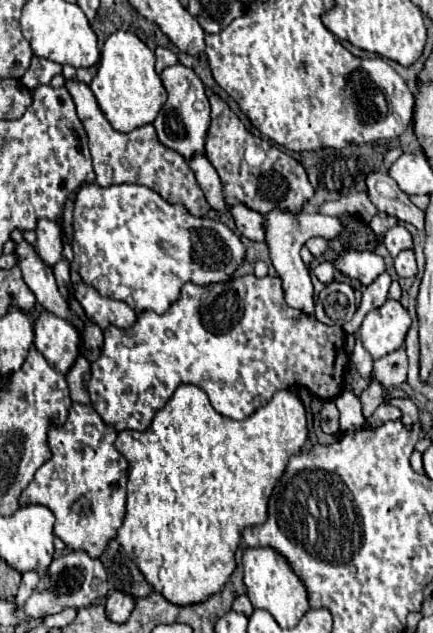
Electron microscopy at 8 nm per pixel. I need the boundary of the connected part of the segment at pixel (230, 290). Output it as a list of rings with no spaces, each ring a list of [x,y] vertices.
[[[250,273],[244,277],[232,277],[224,283],[186,283],[180,291],[180,299],[174,301],[166,313],[158,315],[144,311],[128,329],[114,325],[104,329],[104,347],[100,357],[92,363],[88,393],[96,413],[100,413],[108,425],[116,427],[116,431],[148,429],[154,415],[164,409],[176,387],[184,381],[204,389],[212,407],[220,415],[246,419],[256,409],[264,407],[276,391],[292,385],[304,385],[320,399],[334,399],[340,395],[348,367],[344,341],[346,333],[342,327],[324,325],[316,317],[304,317],[288,307],[280,277],[266,275],[258,279]]]

